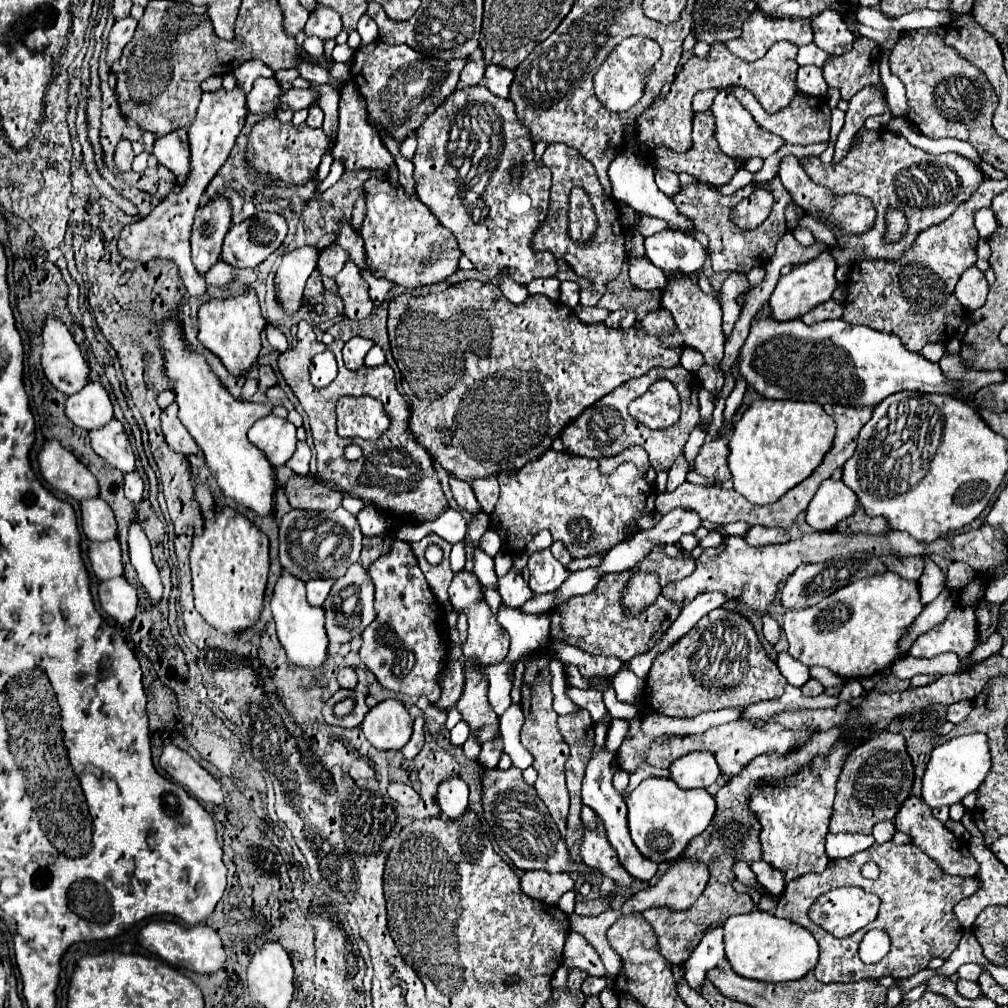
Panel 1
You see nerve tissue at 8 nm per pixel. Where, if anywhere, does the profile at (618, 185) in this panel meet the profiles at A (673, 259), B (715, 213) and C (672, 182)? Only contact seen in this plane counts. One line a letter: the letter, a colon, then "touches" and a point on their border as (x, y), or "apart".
A: touches (677, 230)
B: touches (682, 213)
C: touches (658, 187)

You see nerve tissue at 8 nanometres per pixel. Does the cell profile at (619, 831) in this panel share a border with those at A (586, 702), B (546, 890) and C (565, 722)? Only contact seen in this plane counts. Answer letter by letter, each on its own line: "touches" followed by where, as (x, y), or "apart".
A: touches (601, 718)
B: apart
C: touches (586, 763)

